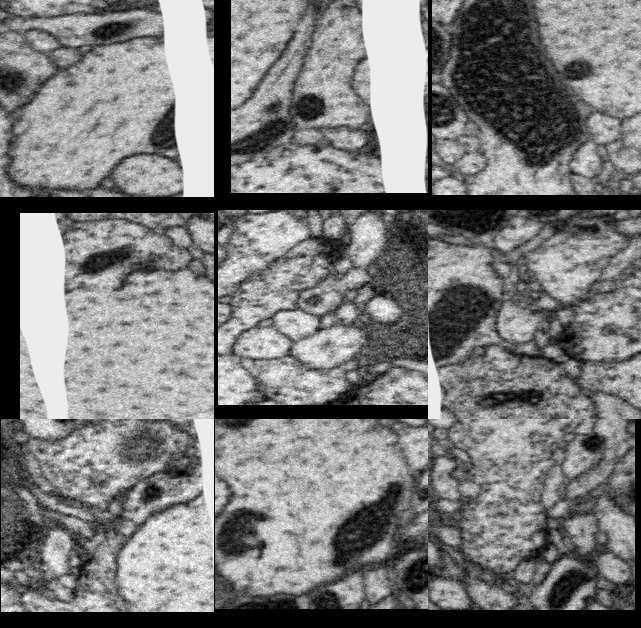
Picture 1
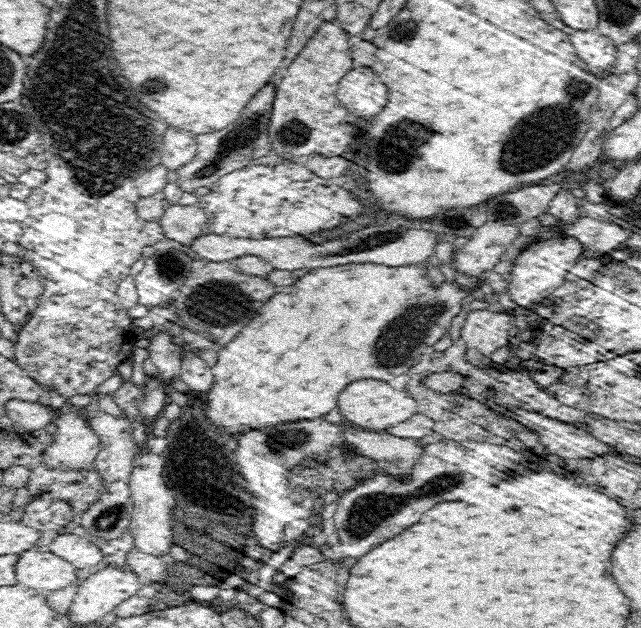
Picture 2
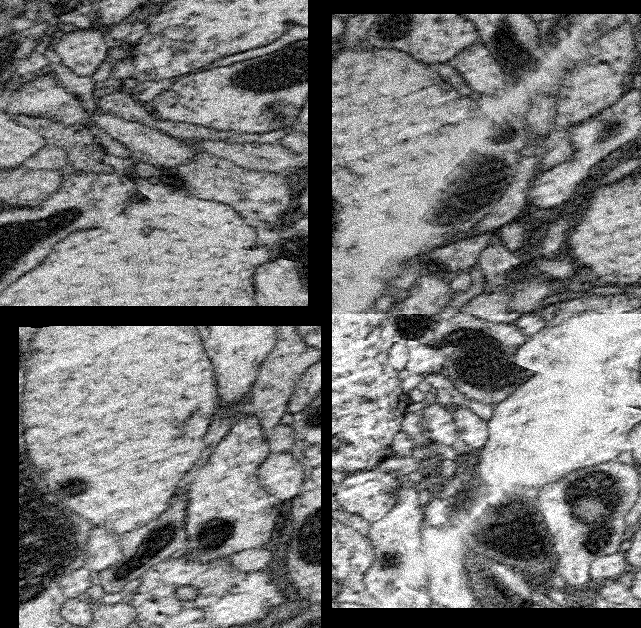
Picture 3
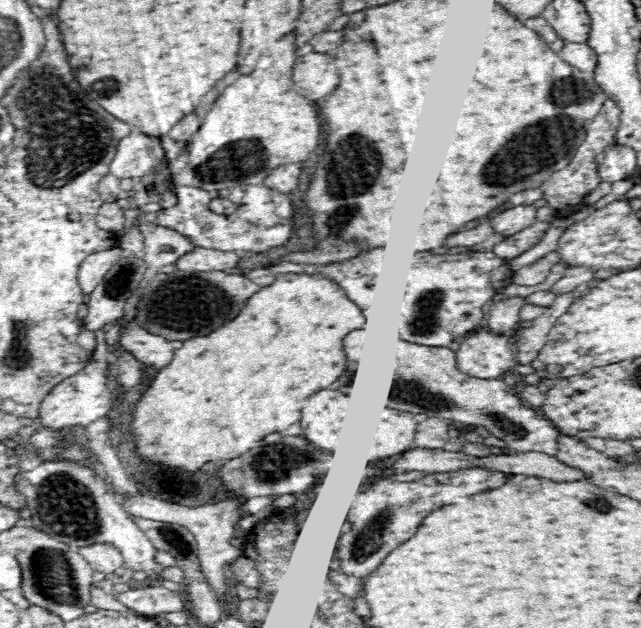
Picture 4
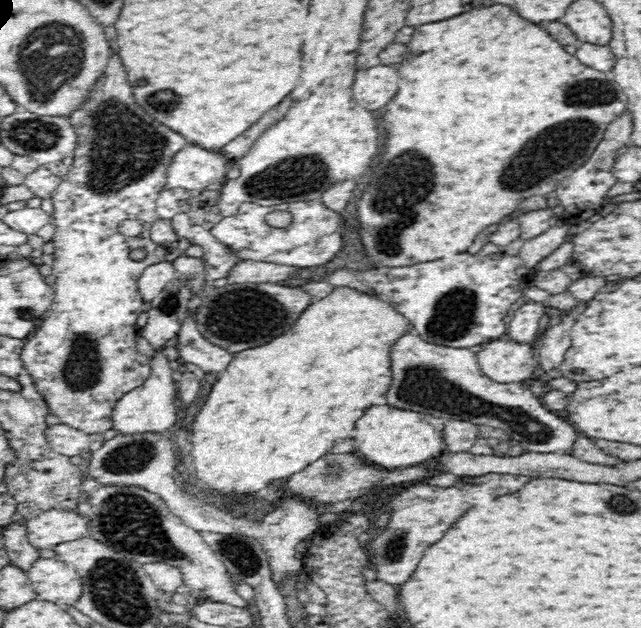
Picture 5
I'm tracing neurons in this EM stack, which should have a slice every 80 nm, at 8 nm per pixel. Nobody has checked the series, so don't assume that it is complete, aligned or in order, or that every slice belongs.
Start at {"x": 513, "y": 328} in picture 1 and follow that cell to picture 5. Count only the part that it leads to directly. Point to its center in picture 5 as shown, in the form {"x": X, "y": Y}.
{"x": 504, "y": 360}

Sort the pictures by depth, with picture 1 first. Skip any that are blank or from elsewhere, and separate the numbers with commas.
1, 2, 3, 4, 5

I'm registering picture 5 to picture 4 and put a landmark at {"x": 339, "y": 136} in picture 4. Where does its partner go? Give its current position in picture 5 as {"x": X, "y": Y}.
{"x": 398, "y": 148}

